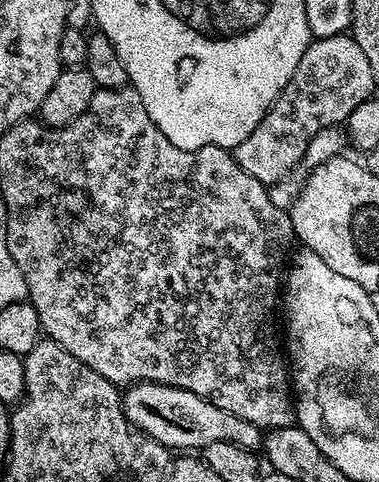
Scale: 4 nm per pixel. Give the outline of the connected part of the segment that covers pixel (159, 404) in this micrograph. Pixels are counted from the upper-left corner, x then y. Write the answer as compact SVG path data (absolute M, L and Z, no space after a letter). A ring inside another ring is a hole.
M155 382L133 383L122 394L122 410L136 429L174 452L194 452L197 446L199 449L217 442L231 442L245 450L257 451L264 442L263 431L256 424L240 420L240 416L216 408L216 404L206 398L175 386L161 386Z

